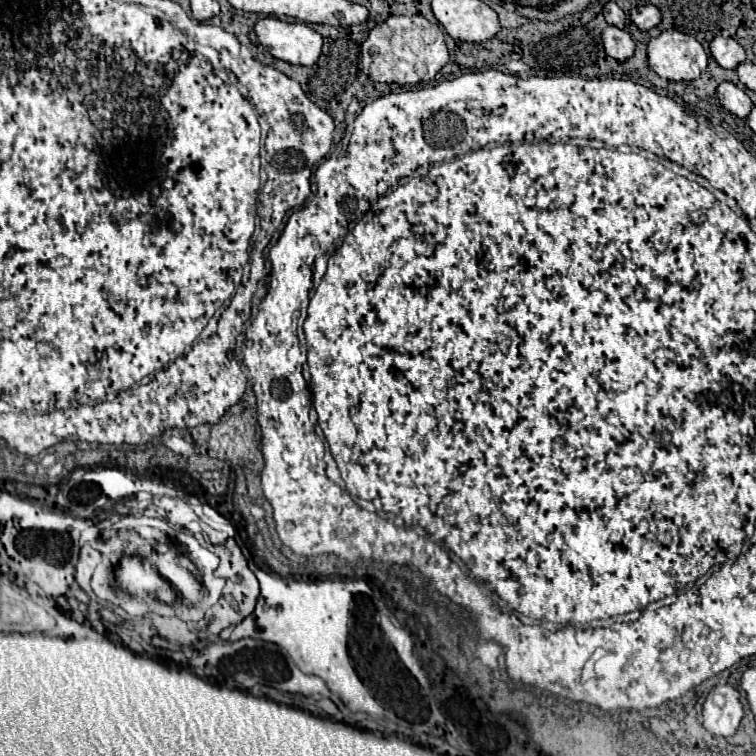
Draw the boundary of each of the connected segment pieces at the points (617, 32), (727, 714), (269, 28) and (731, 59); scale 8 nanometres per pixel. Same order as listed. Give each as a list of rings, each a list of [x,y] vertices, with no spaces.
[[[608,25],[602,33],[602,41],[604,41],[604,49],[606,55],[616,59],[616,61],[626,61],[634,55],[634,41],[632,37],[624,31],[624,29],[614,29],[612,25]]]
[[[716,685],[708,693],[702,707],[702,723],[706,731],[716,737],[730,737],[736,733],[742,717],[744,709],[740,703],[740,693],[732,685]]]
[[[262,17],[256,23],[256,37],[276,59],[292,65],[314,65],[322,51],[322,37],[304,23],[288,23],[276,17]]]
[[[722,35],[712,39],[710,53],[712,53],[714,61],[724,69],[736,69],[746,59],[740,43],[734,41],[732,37],[722,37]]]

